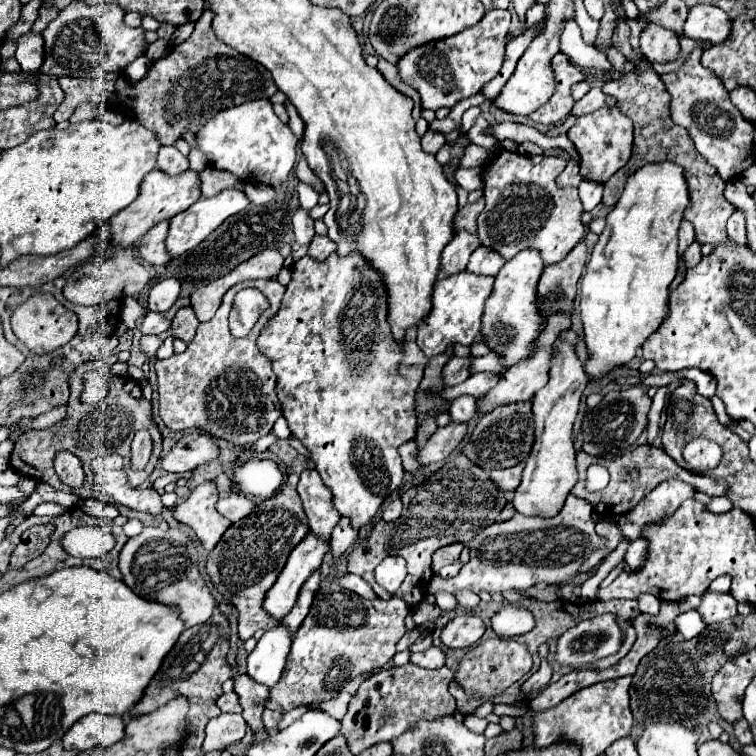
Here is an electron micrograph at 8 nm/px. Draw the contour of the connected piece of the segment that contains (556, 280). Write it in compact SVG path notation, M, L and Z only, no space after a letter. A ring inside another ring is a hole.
M578 243L564 261L546 265L538 283L538 305L546 315L552 315L560 309L572 311L576 283L584 271L586 257L586 245Z

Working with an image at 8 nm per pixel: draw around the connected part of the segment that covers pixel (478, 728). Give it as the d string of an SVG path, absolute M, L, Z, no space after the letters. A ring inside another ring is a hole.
M468 715L468 717L464 717L464 725L466 725L470 731L474 731L474 733L484 733L484 729L486 729L486 725L488 725L488 719L480 719L480 717L476 717L476 715Z

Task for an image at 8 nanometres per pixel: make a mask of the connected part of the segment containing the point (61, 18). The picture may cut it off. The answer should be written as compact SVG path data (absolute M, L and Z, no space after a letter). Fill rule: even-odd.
M70 3L44 29L44 63L40 71L56 77L102 77L106 73L124 71L136 57L144 55L148 43L144 29L132 29L124 23L126 11L120 5L86 5Z

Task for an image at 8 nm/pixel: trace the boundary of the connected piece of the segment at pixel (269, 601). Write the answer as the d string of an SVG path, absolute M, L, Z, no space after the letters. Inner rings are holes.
M310 533L304 537L300 547L296 547L290 553L286 567L282 569L276 583L272 585L272 591L268 591L264 599L264 611L272 619L280 621L284 619L284 615L288 615L288 611L292 611L302 583L310 577L310 573L316 567L320 567L322 557L326 555L328 549L330 549L328 543Z

